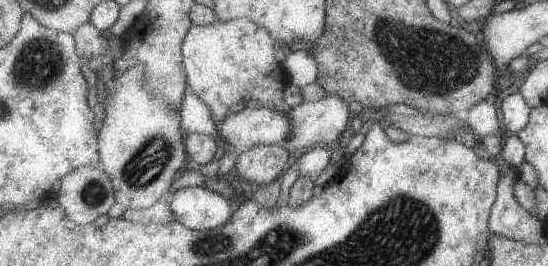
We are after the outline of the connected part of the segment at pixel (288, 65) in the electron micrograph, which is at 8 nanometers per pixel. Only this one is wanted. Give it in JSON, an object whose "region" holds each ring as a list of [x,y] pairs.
{"region":[[[297,50],[290,53],[282,64],[290,82],[301,88],[315,83],[319,77],[319,64],[310,51]]]}

